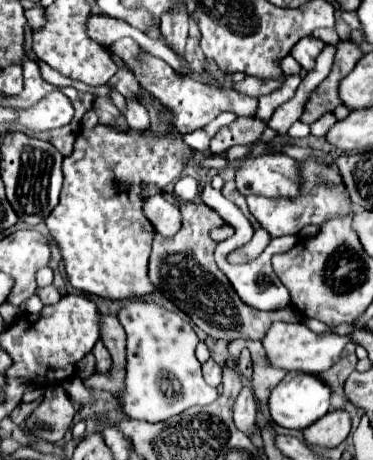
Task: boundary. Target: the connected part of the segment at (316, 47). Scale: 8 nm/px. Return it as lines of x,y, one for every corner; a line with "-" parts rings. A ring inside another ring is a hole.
303,37
303,39
299,39
299,41
295,43
291,55
301,63
301,67
303,67
305,71
311,71
311,69
315,67
315,59
317,59
317,55
321,53
323,47
325,47
323,41
315,39
315,37

